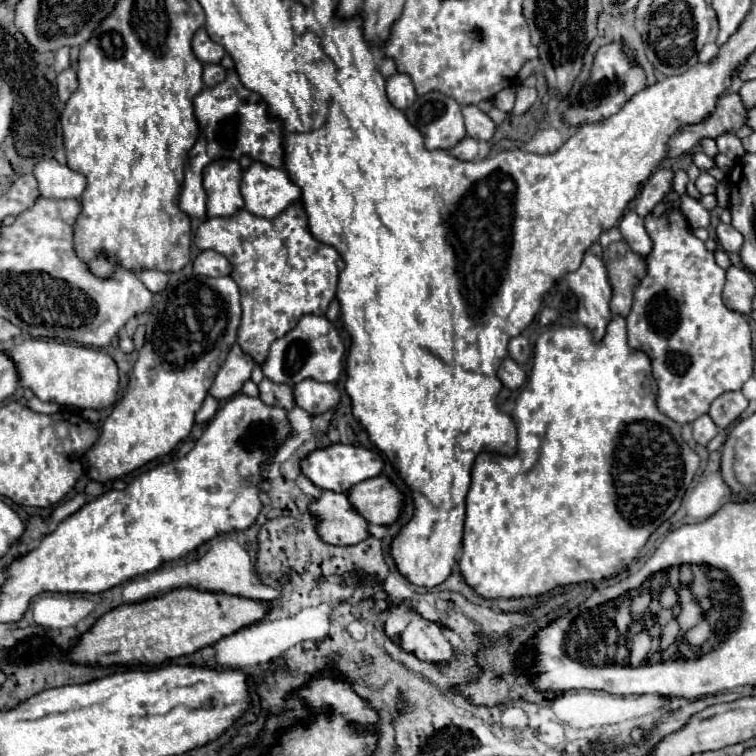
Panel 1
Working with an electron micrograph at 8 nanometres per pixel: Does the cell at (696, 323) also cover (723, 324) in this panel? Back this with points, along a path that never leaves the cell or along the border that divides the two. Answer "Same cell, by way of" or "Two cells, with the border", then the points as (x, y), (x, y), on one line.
Same cell, by way of (717, 327)

